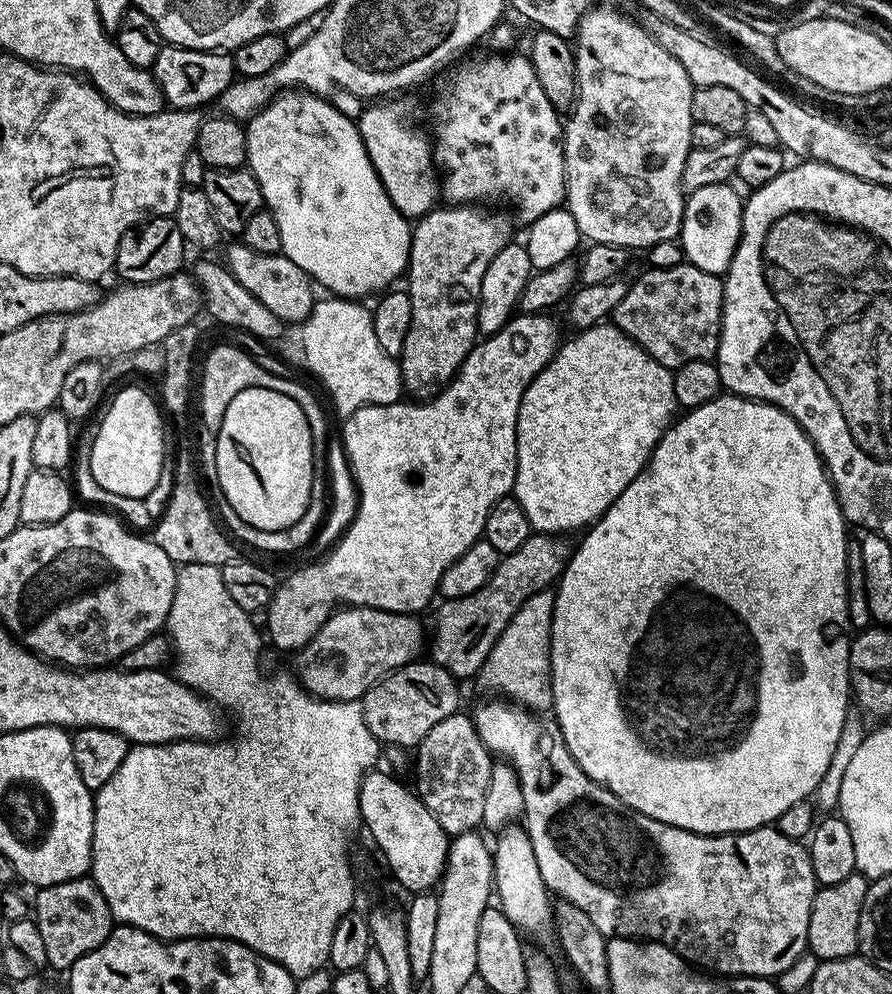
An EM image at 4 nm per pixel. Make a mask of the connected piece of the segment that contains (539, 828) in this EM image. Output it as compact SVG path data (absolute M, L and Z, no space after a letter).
M504 698L492 699L496 700L482 705L477 712L474 712L477 732L491 755L511 764L512 769L518 774L518 782L522 786L522 798L524 799L522 826L528 831L530 846L534 846L534 858L538 858L538 870L542 870L542 882L546 882L548 891L553 897L568 900L574 906L578 906L578 910L582 910L582 914L586 914L586 918L590 918L590 922L594 922L594 926L598 926L598 930L606 938L626 936L655 940L666 945L670 950L674 950L682 959L687 960L697 969L707 970L709 973L719 974L724 978L734 976L777 978L792 966L796 959L804 955L808 947L810 906L816 897L818 885L814 866L808 857L807 847L801 841L786 838L786 834L779 832L775 826L755 828L749 832L733 832L723 836L704 836L701 832L688 832L684 828L675 828L658 822L641 812L635 812L633 808L620 803L611 790L594 782L594 778L587 776L582 766L574 762L562 738L562 730L556 724L555 719L533 714Z

